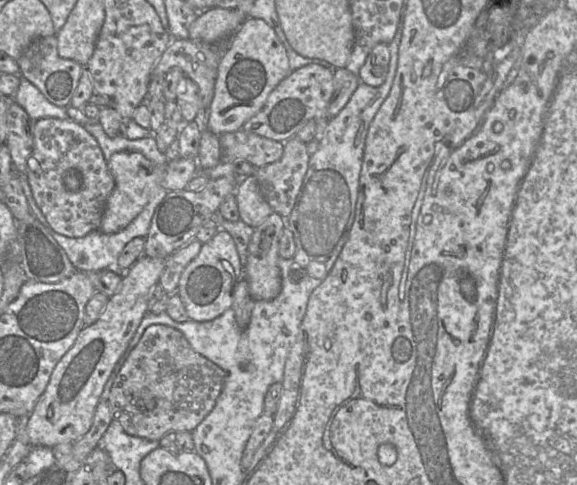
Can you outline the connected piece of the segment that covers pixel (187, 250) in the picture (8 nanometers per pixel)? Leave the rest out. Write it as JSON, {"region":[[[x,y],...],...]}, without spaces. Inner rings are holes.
{"region":[[[193,240],[165,258],[165,267],[160,275],[158,285],[168,295],[176,294],[179,279],[184,268],[198,256],[202,245],[200,241]]]}

